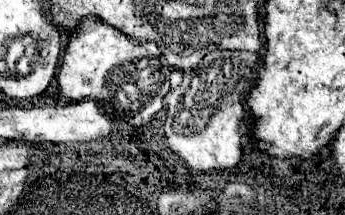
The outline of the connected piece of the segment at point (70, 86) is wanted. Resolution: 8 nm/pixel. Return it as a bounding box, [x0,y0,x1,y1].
[57,18,171,128]

